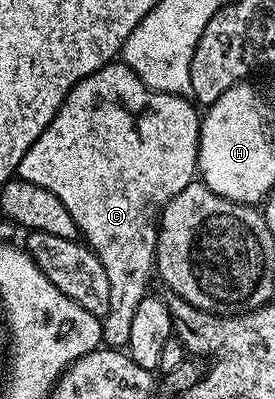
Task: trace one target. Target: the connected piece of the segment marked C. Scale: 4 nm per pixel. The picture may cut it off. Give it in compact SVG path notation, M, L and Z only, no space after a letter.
M110 62L103 65L99 70L95 70L87 78L83 78L70 90L53 121L45 127L43 134L39 134L39 138L29 147L27 154L23 154L23 158L17 167L16 175L20 179L31 182L35 186L43 186L43 190L51 190L51 194L55 194L67 206L67 212L71 214L80 235L87 241L88 247L96 252L99 262L103 262L103 266L107 270L107 282L111 286L111 298L109 299L107 314L101 320L101 338L106 347L120 349L128 347L131 322L135 319L135 309L139 307L141 299L150 291L149 278L153 278L155 274L159 210L177 197L187 185L194 183L195 173L198 171L197 143L201 140L201 116L196 110L198 111L192 99L149 88L137 77L135 70L131 70L123 62Z

